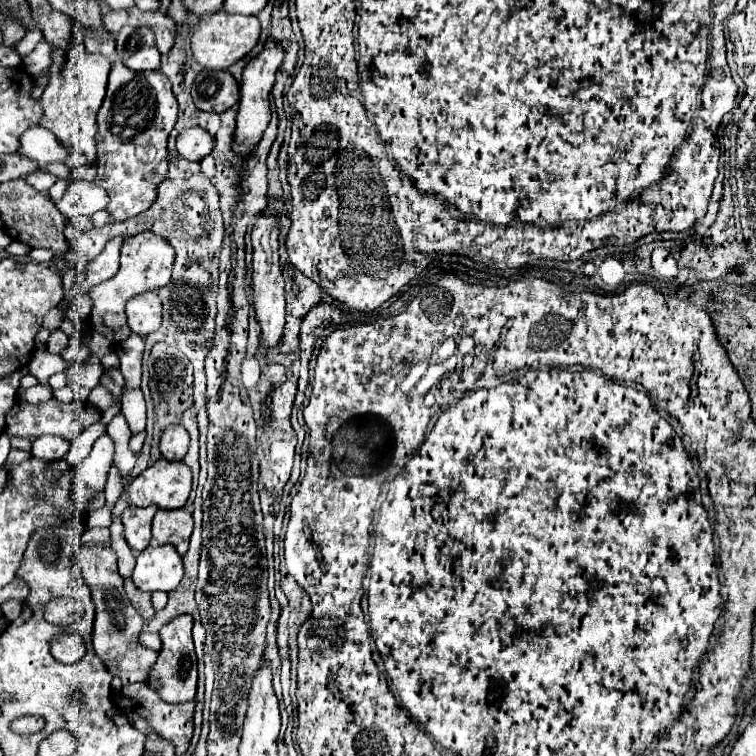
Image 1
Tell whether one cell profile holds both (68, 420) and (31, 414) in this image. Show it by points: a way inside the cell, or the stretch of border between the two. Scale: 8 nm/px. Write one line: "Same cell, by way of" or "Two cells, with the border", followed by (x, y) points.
Same cell, by way of (48, 425)

